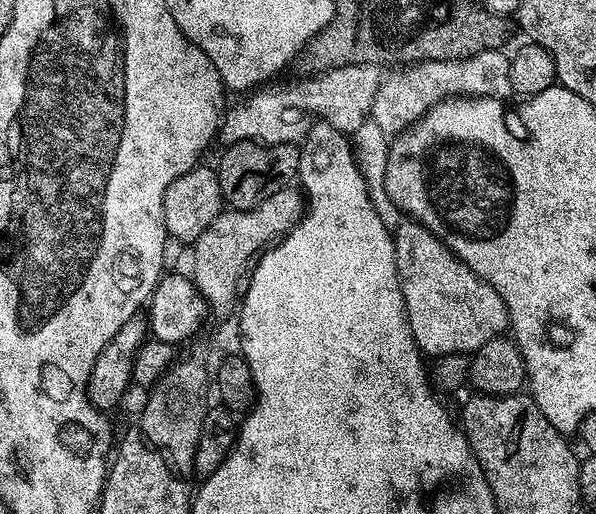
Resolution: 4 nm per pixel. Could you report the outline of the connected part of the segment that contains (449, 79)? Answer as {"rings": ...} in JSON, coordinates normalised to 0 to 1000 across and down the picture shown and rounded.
{"rings":[[[846,95],[839,97],[812,97],[804,101],[797,115],[800,126],[800,160],[794,154],[794,136],[785,119],[762,117],[758,121],[708,121],[698,126],[683,144],[666,144],[661,152],[648,150],[641,158],[639,167],[633,175],[633,193],[626,198],[626,212],[622,216],[622,235],[641,251],[641,257],[649,265],[664,265],[678,261],[686,247],[703,235],[725,206],[735,206],[738,198],[747,196],[748,191],[779,185],[782,179],[797,177],[799,189],[804,191],[837,191],[842,195],[852,193],[852,183],[862,181],[861,165],[857,163],[857,140],[854,138],[856,107]]]}

